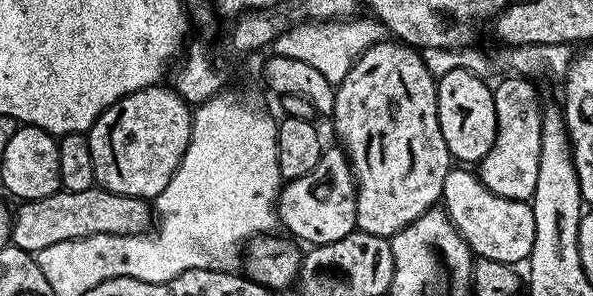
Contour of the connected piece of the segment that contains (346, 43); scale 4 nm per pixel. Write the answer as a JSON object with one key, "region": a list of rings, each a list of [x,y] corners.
{"region":[[[377,18],[362,19],[311,20],[305,24],[295,24],[276,37],[272,45],[273,55],[308,62],[308,66],[324,74],[324,78],[328,78],[328,82],[336,86],[344,82],[348,70],[352,70],[352,66],[362,57],[364,50],[387,39],[386,28]]]}

